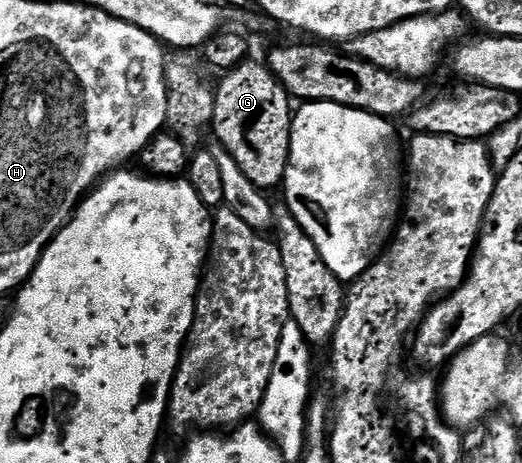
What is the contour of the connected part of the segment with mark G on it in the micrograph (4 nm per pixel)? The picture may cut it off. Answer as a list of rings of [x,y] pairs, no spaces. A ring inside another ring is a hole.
[[[248,58],[243,63],[231,69],[222,77],[223,81],[217,84],[215,88],[215,113],[211,119],[213,125],[213,133],[215,132],[214,139],[225,150],[229,150],[229,154],[233,156],[233,162],[237,162],[237,166],[241,166],[241,171],[249,178],[249,182],[253,182],[253,186],[262,188],[264,190],[272,190],[271,188],[278,189],[283,183],[285,174],[287,173],[287,167],[289,166],[289,150],[291,149],[291,118],[293,115],[293,100],[288,95],[286,89],[283,88],[281,82],[278,81],[267,67],[266,63],[262,59],[254,60],[254,58]]]

